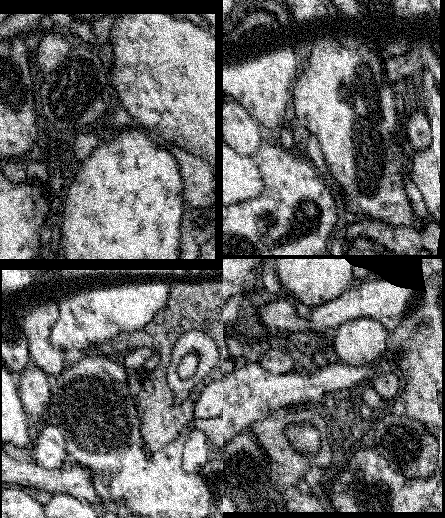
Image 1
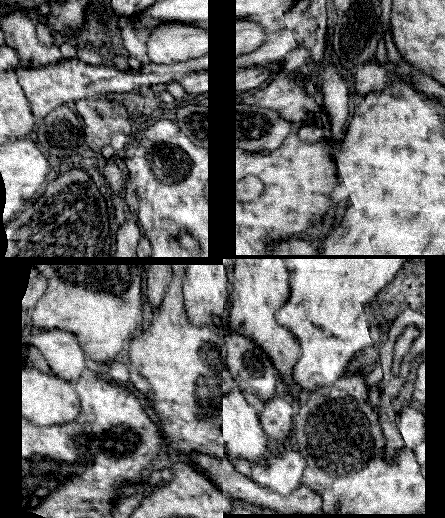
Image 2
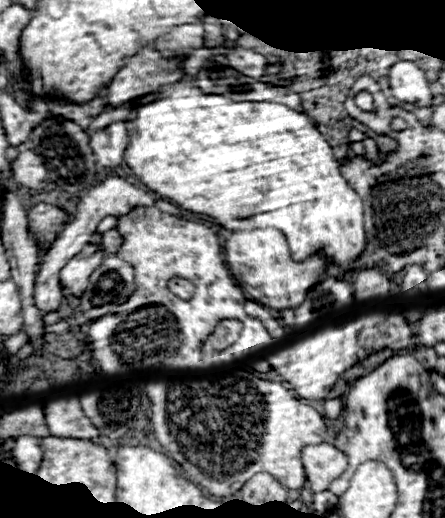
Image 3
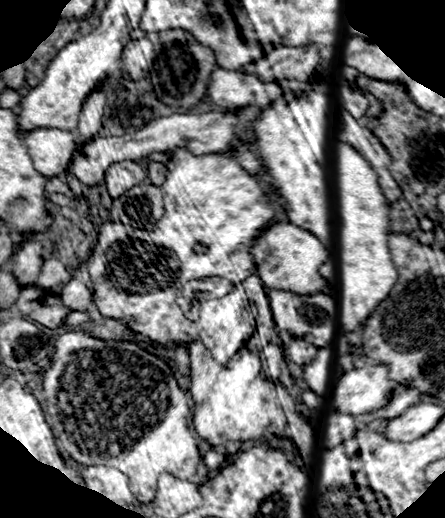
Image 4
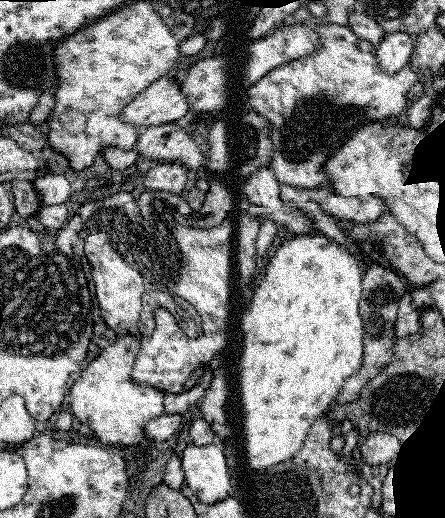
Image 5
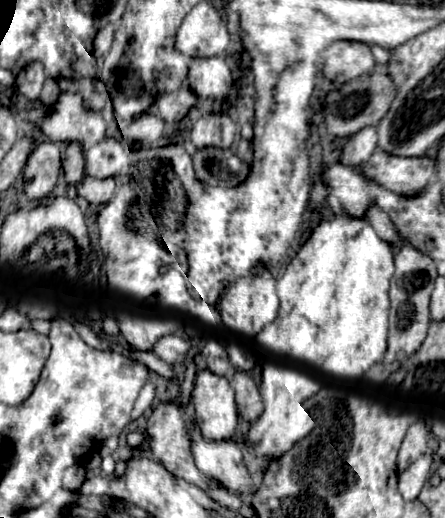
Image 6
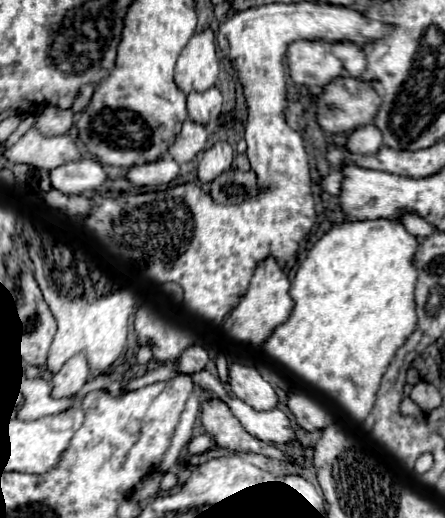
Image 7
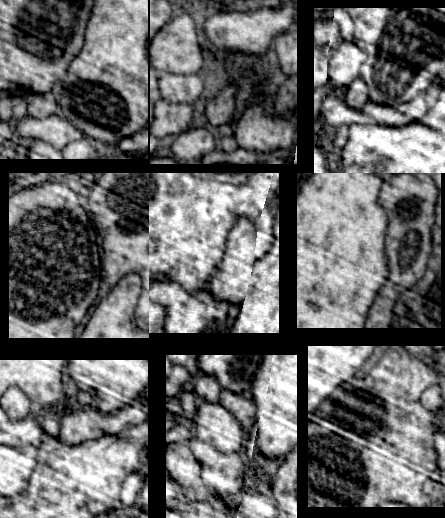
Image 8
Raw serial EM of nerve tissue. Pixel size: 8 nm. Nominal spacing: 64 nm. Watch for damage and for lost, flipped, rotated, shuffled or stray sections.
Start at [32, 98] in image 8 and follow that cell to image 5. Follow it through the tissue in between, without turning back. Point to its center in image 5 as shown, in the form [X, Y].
[28, 136]

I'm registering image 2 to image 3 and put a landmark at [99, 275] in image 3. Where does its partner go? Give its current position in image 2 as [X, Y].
[271, 117]

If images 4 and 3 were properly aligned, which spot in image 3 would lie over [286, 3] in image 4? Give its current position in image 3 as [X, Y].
[91, 34]

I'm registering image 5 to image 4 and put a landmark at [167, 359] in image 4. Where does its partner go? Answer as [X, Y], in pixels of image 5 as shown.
[94, 323]

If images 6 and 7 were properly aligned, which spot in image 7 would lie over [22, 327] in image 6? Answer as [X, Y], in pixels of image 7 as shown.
[47, 410]

